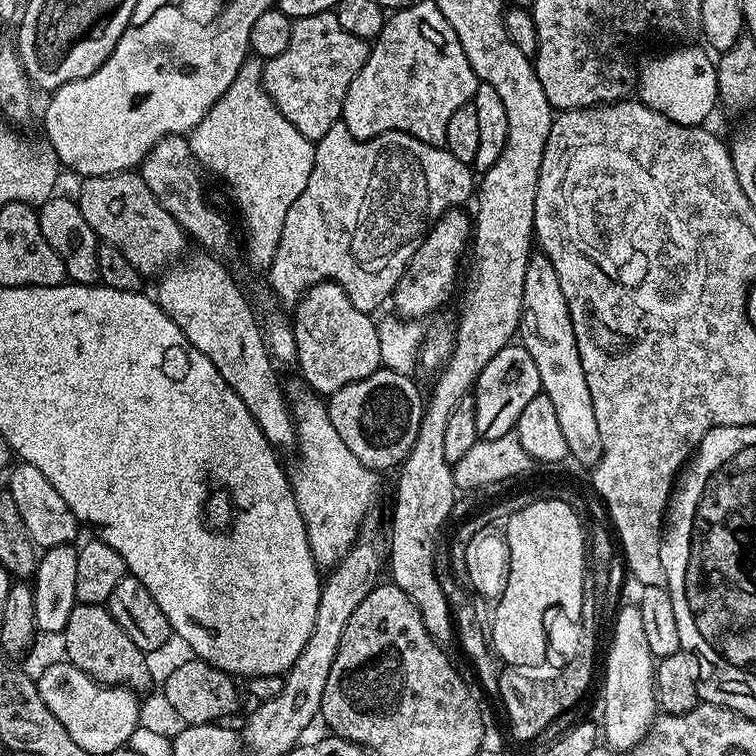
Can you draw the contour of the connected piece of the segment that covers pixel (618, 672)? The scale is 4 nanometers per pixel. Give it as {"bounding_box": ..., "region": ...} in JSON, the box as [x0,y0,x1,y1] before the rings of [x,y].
{"bounding_box":[602,603,658,750],"region":[[[635,603],[628,604],[620,613],[616,616],[616,625],[612,628],[612,645],[608,648],[608,661],[604,664],[604,728],[602,724],[602,736],[606,739],[607,747],[613,750],[627,750],[629,748],[635,748],[637,744],[643,740],[644,735],[652,728],[652,721],[656,719],[658,715],[658,705],[656,702],[656,665],[658,663],[657,657],[652,655],[650,646],[646,642],[646,629],[642,623],[642,610]]]}

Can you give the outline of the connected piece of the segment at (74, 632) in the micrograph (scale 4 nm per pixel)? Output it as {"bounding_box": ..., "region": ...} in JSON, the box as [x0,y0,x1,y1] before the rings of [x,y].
{"bounding_box":[63,603,154,694],"region":[[[77,603],[70,610],[70,622],[66,622],[63,634],[66,640],[67,661],[93,677],[100,684],[120,685],[143,694],[154,684],[149,657],[126,634],[102,604]]]}

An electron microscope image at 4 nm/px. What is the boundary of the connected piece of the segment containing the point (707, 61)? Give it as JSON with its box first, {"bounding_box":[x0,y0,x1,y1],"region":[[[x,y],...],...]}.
{"bounding_box":[638,48,720,128],"region":[[[676,48],[650,61],[645,68],[641,67],[638,72],[640,103],[650,110],[658,110],[658,114],[670,118],[670,122],[691,128],[703,125],[704,119],[718,108],[720,91],[716,81],[716,64],[711,60],[713,57],[701,48]]]}

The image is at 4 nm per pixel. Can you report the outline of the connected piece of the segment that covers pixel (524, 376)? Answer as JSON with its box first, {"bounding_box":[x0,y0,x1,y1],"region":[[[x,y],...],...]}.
{"bounding_box":[471,342,541,440],"region":[[[513,342],[498,350],[498,354],[490,358],[486,370],[482,370],[476,379],[474,395],[471,397],[480,437],[493,440],[509,435],[515,429],[518,414],[522,414],[522,410],[526,410],[526,406],[530,406],[530,402],[541,392],[538,366],[534,366],[534,358],[530,358],[523,343]]]}

